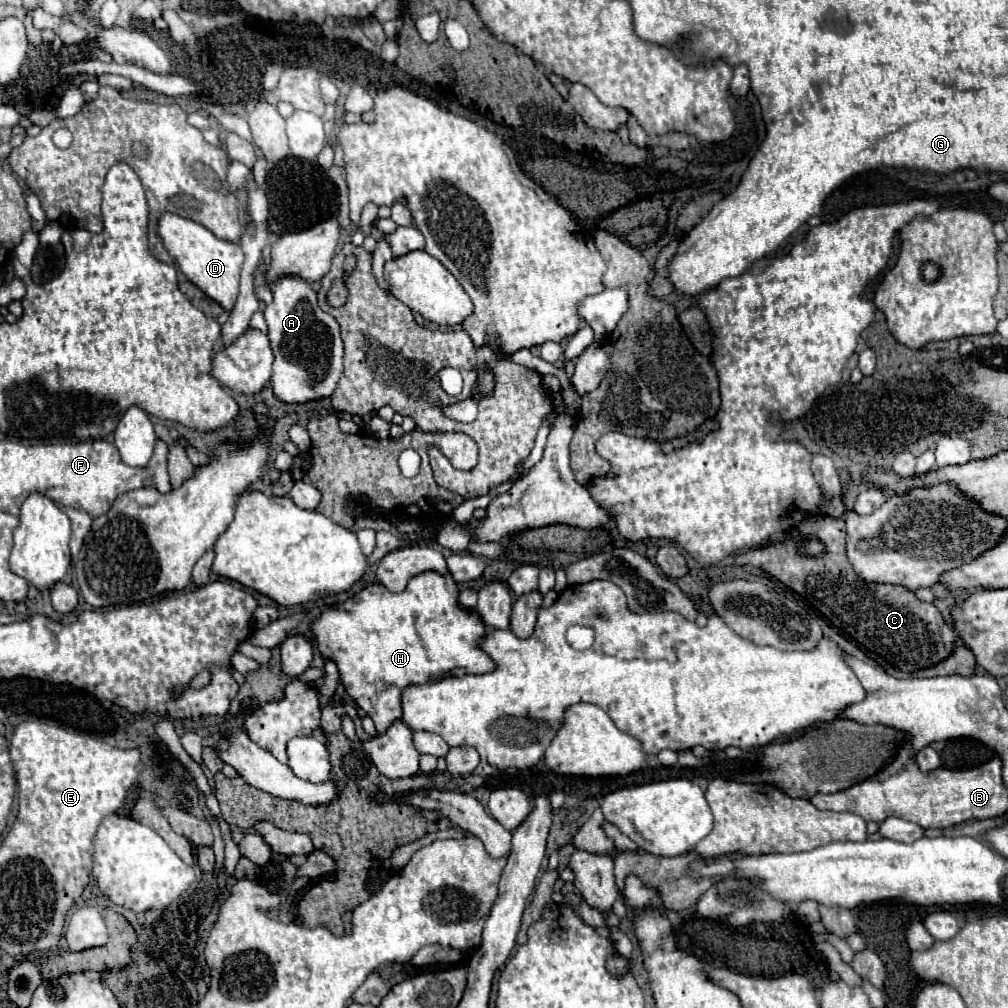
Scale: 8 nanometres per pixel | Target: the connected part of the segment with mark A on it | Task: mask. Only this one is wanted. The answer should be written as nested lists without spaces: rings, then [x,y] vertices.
[[[280,276],[272,286],[274,302],[266,306],[264,318],[268,324],[268,338],[274,350],[272,390],[282,402],[308,402],[326,398],[334,392],[336,380],[342,374],[344,348],[338,324],[328,316],[316,300],[312,286],[300,276]]]

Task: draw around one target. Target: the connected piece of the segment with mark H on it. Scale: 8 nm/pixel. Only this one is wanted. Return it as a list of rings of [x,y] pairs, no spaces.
[[[422,572],[414,576],[408,582],[406,590],[400,594],[386,590],[382,584],[370,584],[340,606],[322,612],[310,624],[320,656],[324,660],[336,662],[344,690],[354,700],[354,704],[374,720],[378,734],[384,732],[384,728],[388,728],[392,720],[400,720],[400,692],[408,684],[440,680],[444,678],[444,674],[466,676],[494,670],[494,662],[486,652],[478,648],[478,640],[484,636],[484,624],[480,624],[476,612],[466,612],[464,608],[460,608],[456,604],[456,596],[458,584],[450,574],[442,576],[438,572]]]

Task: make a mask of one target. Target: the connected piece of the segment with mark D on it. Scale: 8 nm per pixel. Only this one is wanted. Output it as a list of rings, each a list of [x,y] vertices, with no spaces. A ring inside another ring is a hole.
[[[164,214],[158,224],[158,236],[162,238],[166,250],[176,258],[182,274],[194,282],[204,294],[216,300],[226,312],[232,312],[240,288],[240,270],[244,264],[244,252],[238,242],[226,242],[214,236],[202,224],[176,214]]]

